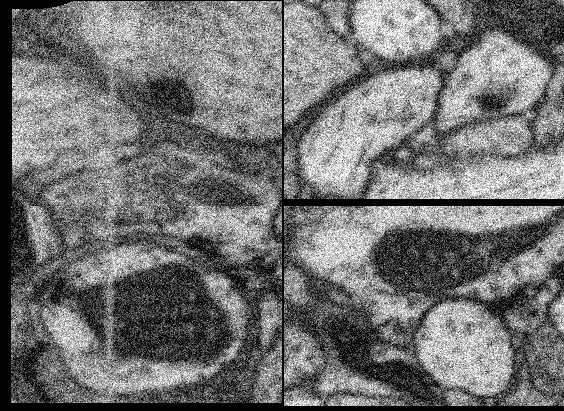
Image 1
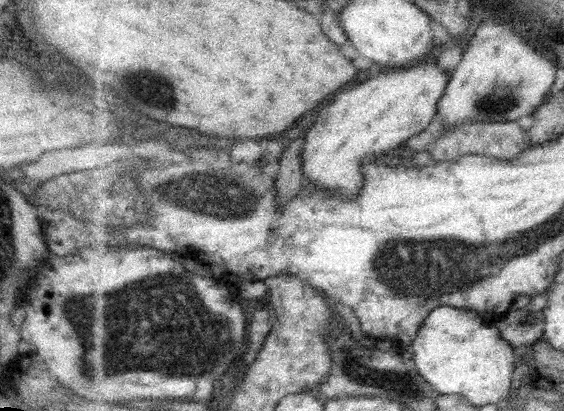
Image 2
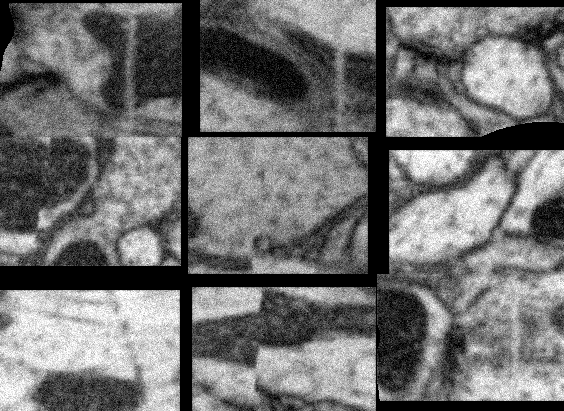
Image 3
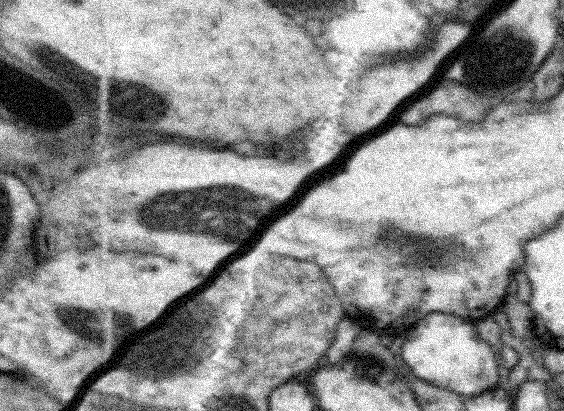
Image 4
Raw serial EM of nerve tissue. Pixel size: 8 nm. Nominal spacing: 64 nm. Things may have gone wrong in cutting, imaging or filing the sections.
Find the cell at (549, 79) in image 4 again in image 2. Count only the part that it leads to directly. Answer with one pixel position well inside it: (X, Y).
(553, 119)

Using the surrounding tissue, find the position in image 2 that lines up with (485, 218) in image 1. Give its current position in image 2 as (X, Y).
(484, 224)

